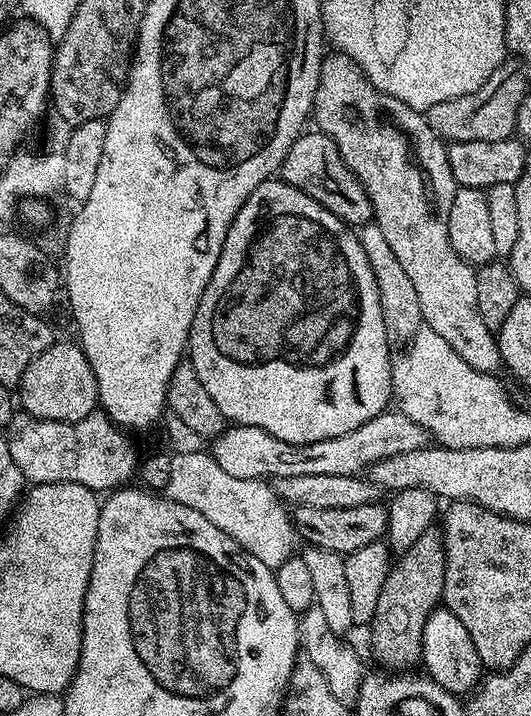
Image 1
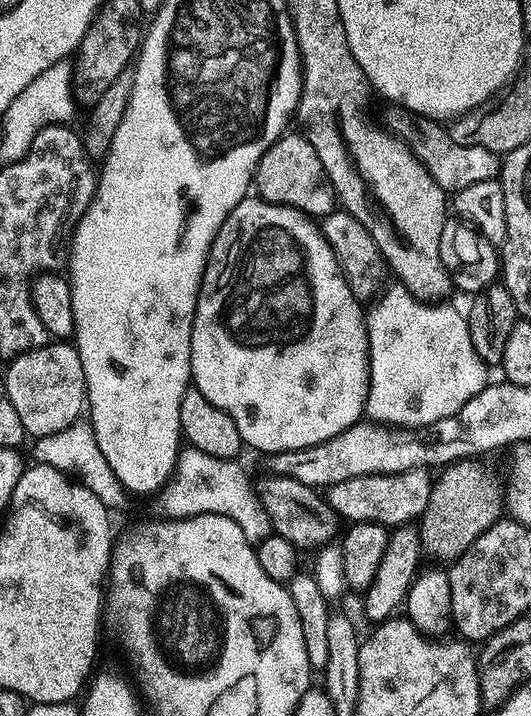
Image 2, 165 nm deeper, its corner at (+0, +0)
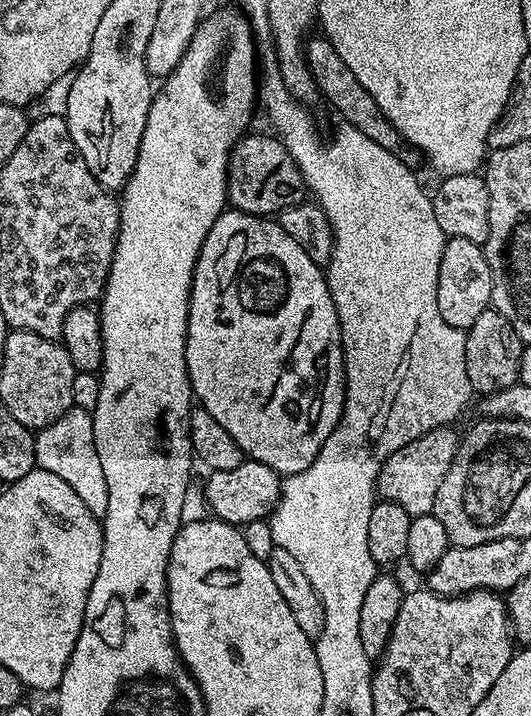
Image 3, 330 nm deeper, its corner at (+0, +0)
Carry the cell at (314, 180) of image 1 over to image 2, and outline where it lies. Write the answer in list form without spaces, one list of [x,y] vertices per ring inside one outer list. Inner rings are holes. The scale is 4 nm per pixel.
[[[285,134],[273,142],[266,154],[262,154],[256,167],[254,192],[261,200],[296,208],[305,216],[313,218],[327,216],[338,204],[332,183],[328,180],[314,146],[310,146],[310,142],[302,134]]]

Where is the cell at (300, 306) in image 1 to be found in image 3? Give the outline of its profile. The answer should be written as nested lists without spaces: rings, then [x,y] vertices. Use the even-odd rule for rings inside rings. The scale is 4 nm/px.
[[[225,210],[214,226],[210,226],[210,234],[206,234],[200,257],[196,260],[196,270],[192,274],[192,298],[188,301],[188,341],[184,349],[188,381],[192,384],[195,399],[225,428],[226,434],[238,442],[247,459],[262,462],[279,472],[281,477],[287,478],[306,470],[306,466],[318,458],[318,450],[322,450],[326,438],[330,438],[334,426],[344,413],[344,345],[340,343],[340,319],[332,291],[328,288],[325,269],[314,263],[310,254],[306,254],[306,250],[302,250],[302,246],[294,242],[294,238],[290,238],[290,234],[286,234],[286,230],[282,230],[275,219]]]

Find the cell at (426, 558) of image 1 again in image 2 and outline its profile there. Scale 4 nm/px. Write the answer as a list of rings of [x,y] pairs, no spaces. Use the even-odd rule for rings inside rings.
[[[480,458],[459,460],[439,469],[430,490],[430,502],[418,521],[420,546],[440,560],[457,560],[483,532],[505,515],[506,488],[496,472]]]

